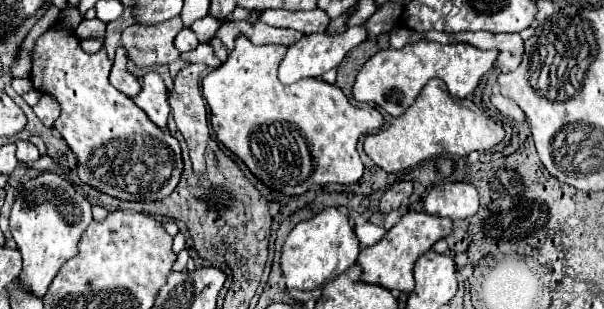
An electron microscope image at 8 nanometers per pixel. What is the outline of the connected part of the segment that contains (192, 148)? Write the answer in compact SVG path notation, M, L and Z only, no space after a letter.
M188 63L184 69L178 71L178 75L174 77L174 89L168 95L168 103L176 121L178 131L182 133L186 145L188 145L188 153L190 153L190 161L194 167L194 173L200 177L204 173L204 149L208 145L210 139L210 131L208 131L208 115L206 115L206 105L200 93L200 75L206 71L206 65L202 63Z

